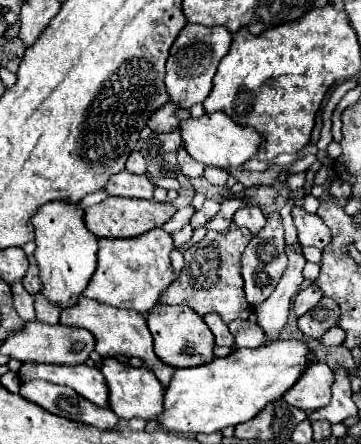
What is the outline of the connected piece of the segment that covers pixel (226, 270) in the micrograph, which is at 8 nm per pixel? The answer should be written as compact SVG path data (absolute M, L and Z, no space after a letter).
M235 222L225 232L213 232L207 230L205 238L197 244L193 244L185 256L185 266L179 274L179 278L169 286L169 290L161 296L163 304L185 304L193 308L199 316L217 312L221 318L229 324L237 318L249 318L253 308L249 306L245 294L243 294L243 278L241 278L241 254L253 234L245 228L239 228Z

